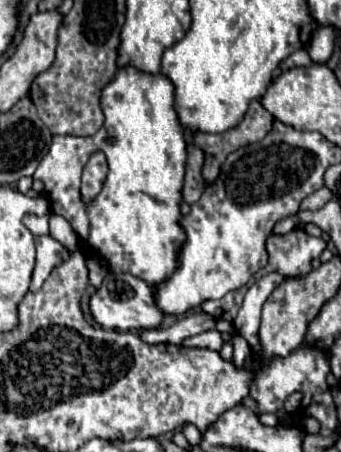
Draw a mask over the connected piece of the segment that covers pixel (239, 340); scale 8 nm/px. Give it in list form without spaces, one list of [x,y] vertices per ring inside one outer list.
[[[235,335],[233,339],[233,363],[237,367],[241,367],[245,357],[247,357],[247,353],[249,353],[249,343],[241,335]]]

